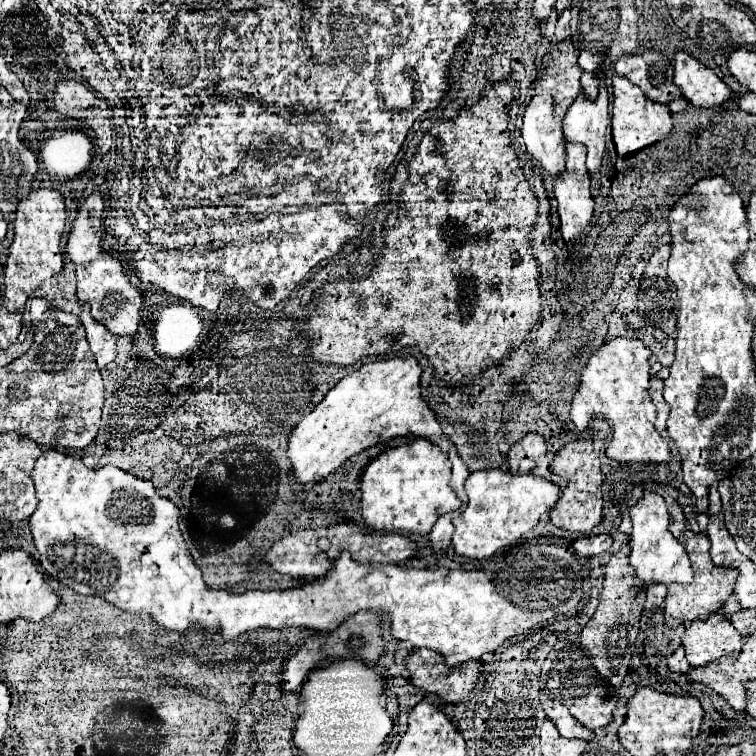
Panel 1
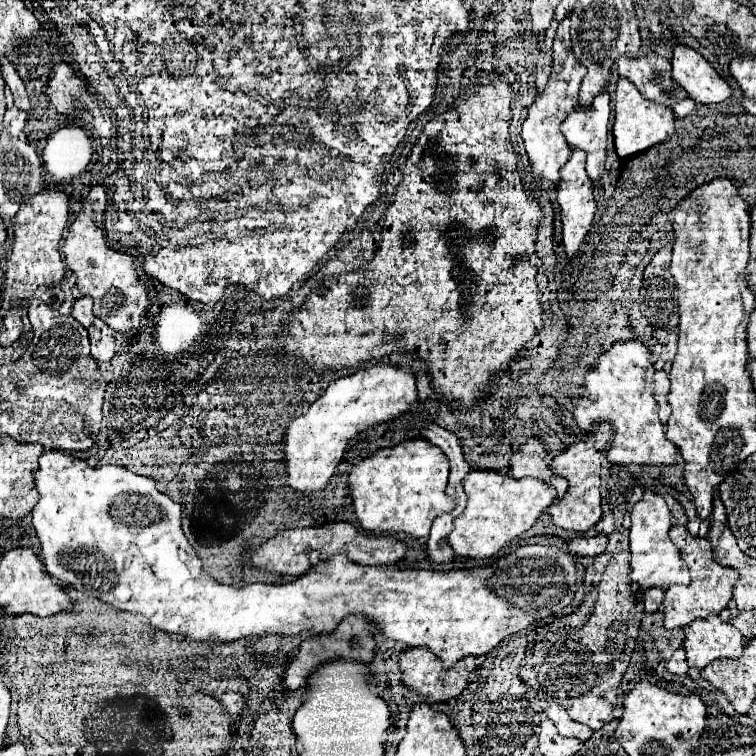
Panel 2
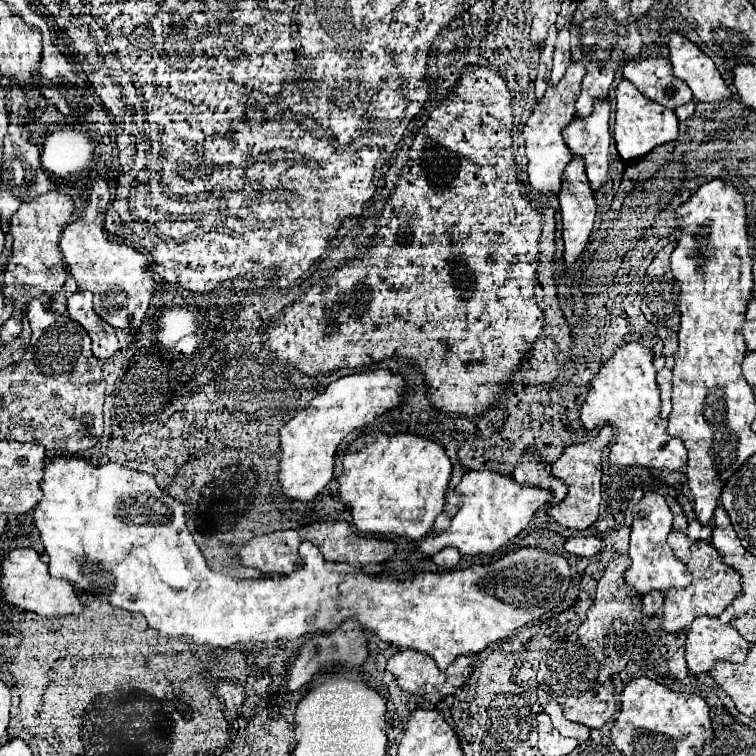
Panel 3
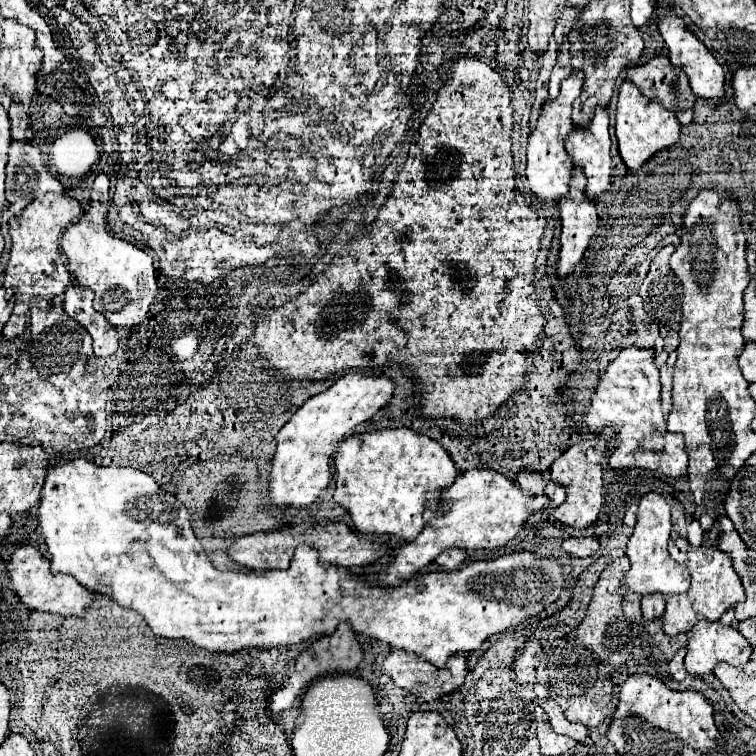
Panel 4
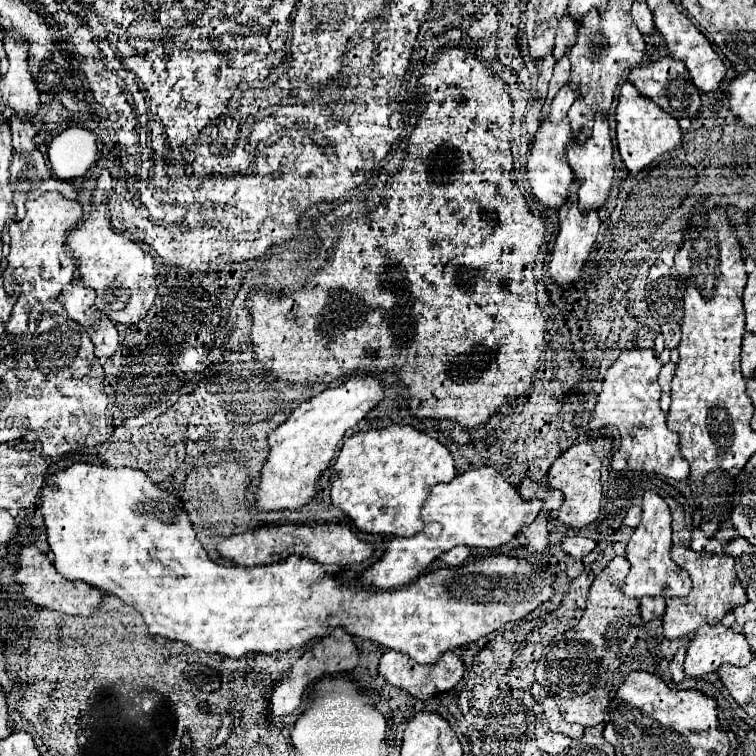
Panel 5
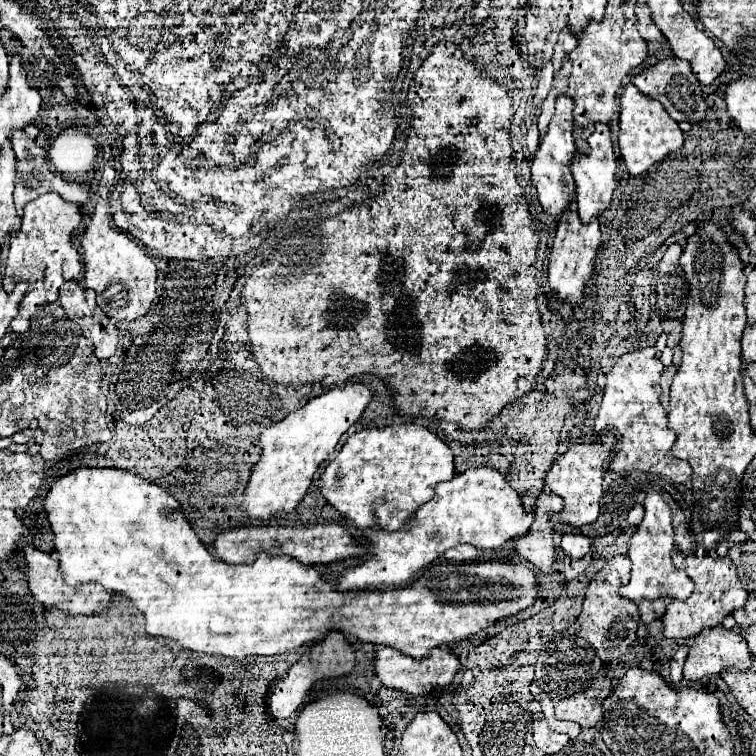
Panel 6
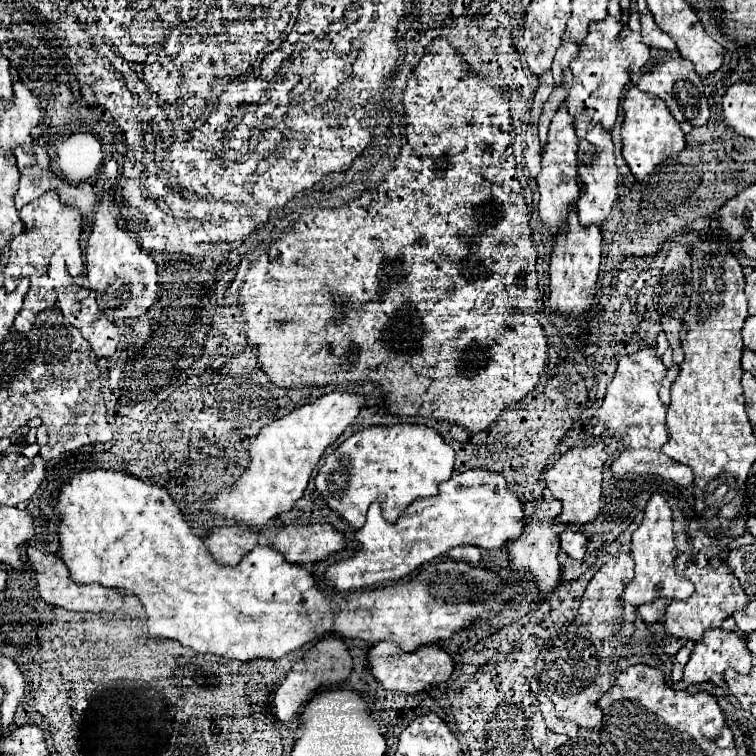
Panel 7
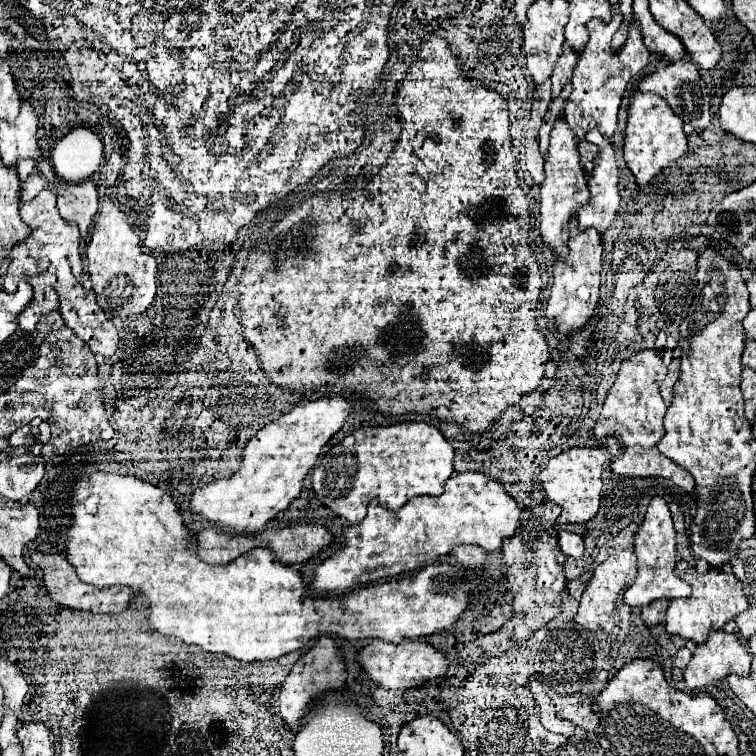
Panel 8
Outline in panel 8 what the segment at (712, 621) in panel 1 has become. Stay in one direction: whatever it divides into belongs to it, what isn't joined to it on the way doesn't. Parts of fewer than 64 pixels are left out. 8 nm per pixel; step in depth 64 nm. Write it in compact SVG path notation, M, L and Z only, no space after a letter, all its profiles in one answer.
M712 630L708 640L692 652L692 660L684 670L684 682L688 688L702 688L704 684L716 684L728 674L748 676L750 654L736 634L724 630Z

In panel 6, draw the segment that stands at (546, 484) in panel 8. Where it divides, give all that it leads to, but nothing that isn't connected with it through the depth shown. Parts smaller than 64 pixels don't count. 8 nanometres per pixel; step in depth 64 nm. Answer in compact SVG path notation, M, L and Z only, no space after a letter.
M574 444L552 464L546 474L546 486L564 500L564 508L560 512L562 522L580 528L598 518L602 499L602 464L606 458L608 450L604 444Z

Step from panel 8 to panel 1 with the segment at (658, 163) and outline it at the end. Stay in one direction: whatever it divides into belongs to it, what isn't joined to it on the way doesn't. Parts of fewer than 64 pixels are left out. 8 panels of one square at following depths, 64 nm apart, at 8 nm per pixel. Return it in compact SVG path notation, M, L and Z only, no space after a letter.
M614 74L612 76L612 138L618 156L628 156L634 154L654 142L660 142L670 134L672 128L672 114L666 104L652 102L636 88L630 84L624 76Z

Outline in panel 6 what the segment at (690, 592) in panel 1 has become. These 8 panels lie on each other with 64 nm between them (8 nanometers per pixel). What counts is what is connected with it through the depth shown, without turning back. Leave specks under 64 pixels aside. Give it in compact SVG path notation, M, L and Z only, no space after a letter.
M688 556L684 562L684 570L694 582L694 592L688 600L670 600L666 612L662 616L664 636L666 638L694 638L702 632L702 628L720 626L722 620L732 614L736 608L746 604L746 592L736 576L736 566L726 558L696 558Z

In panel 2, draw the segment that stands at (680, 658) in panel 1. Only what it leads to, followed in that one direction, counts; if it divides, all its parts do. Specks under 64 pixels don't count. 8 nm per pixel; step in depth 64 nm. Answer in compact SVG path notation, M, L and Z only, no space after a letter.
M678 648L676 652L674 652L674 656L668 660L668 670L672 672L672 674L688 674L688 662L686 662L686 656L684 656L684 650L682 648Z

